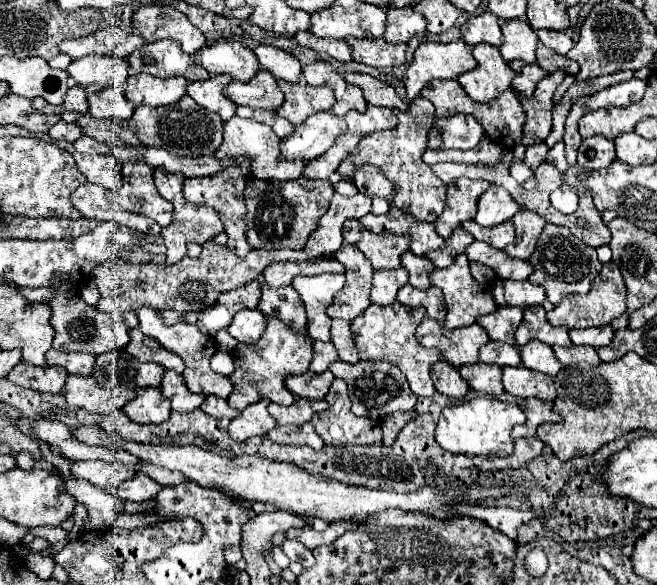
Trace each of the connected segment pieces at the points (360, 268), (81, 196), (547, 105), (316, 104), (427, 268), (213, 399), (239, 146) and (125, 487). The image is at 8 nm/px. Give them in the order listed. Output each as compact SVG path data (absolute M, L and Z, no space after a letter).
M343 244L341 252L335 256L345 266L347 282L343 290L337 292L333 304L327 308L327 314L331 318L341 318L347 322L353 322L357 316L361 316L369 302L369 290L373 284L373 268L369 260L353 246Z
M83 184L79 186L73 194L71 194L71 204L85 216L85 218L93 218L93 220L115 220L115 222L121 222L121 224L127 224L129 228L135 228L135 230L143 230L151 236L159 236L161 228L149 220L147 216L141 216L141 214L131 214L131 212L125 212L121 210L117 204L113 204L109 198L107 198L107 192L105 188L97 186L97 184Z
M557 70L549 74L545 80L541 80L533 92L533 96L517 94L521 100L521 106L527 114L527 120L523 124L523 144L537 144L543 142L551 132L551 96L555 88L563 82L565 72Z
M281 80L279 88L285 94L285 102L277 110L277 114L281 118L287 118L295 126L303 124L309 116L313 116L317 112L331 110L331 106L335 102L333 92L331 92L329 86L313 88L313 86L305 84L305 82L289 84L289 82Z
M405 252L401 256L401 266L409 272L409 284L413 288L427 290L431 286L429 274L435 270L435 266L425 256L415 256L413 252Z
M207 396L205 402L201 404L201 410L203 410L205 414L213 416L213 418L227 418L227 420L231 420L231 418L235 418L235 416L239 414L237 410L229 408L227 400L217 398L217 396Z
M233 116L223 126L223 144L221 144L221 148L217 148L215 156L219 160L223 160L229 156L239 156L241 152L249 152L249 156L253 160L253 176L261 178L261 180L295 180L303 174L303 168L305 168L305 162L289 162L287 158L283 158L283 154L279 150L279 138L269 126L259 124L255 120L245 120L245 118Z
M135 474L131 480L119 486L119 500L129 500L129 502L145 502L153 498L161 490L161 484L157 484L153 478L147 474Z

